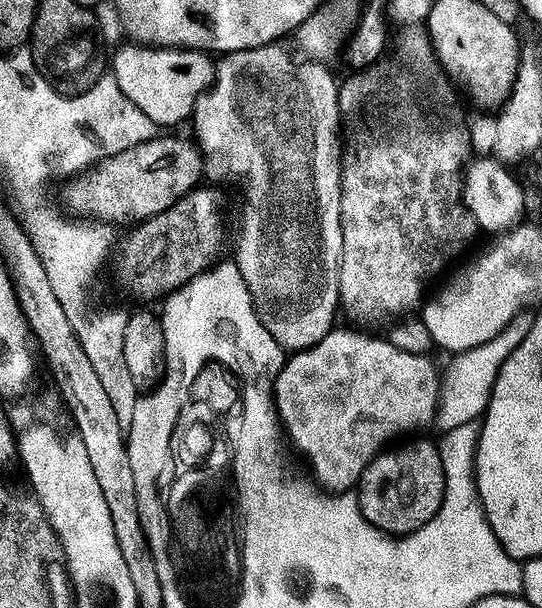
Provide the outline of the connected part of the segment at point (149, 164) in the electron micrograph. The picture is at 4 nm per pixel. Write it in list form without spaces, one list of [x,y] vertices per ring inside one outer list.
[[[158,135],[119,155],[105,157],[96,165],[86,169],[85,172],[68,178],[64,184],[66,185],[65,205],[70,210],[65,205],[64,208],[81,219],[110,223],[118,223],[117,221],[140,223],[146,221],[148,217],[154,217],[167,211],[176,201],[188,197],[190,191],[198,188],[203,181],[203,158],[200,148],[192,140],[189,141],[184,141],[181,137]]]

